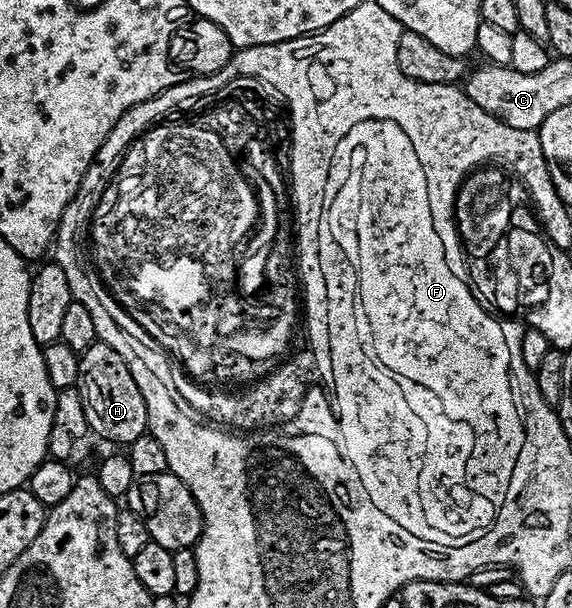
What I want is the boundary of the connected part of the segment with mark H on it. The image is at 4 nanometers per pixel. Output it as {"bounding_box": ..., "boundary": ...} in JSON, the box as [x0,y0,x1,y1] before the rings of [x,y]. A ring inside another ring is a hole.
{"bounding_box":[75,340,148,447],"boundary":[[[95,340],[84,353],[79,354],[79,359],[75,388],[82,395],[89,430],[121,447],[127,447],[134,439],[145,436],[148,433],[146,399],[142,399],[142,391],[138,391],[138,386],[134,384],[130,367],[122,363],[122,355],[106,347],[106,343]]]}

